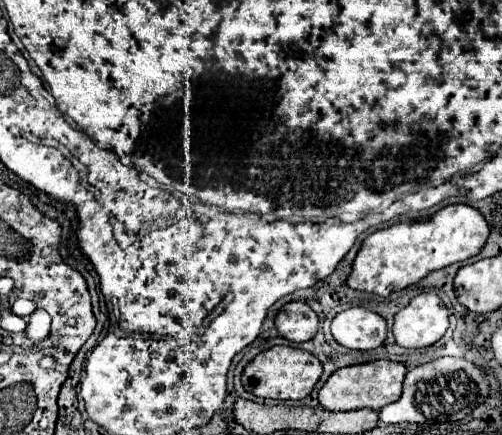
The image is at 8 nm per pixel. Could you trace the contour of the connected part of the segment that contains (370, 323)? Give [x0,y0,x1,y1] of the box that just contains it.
[332,307,386,349]

